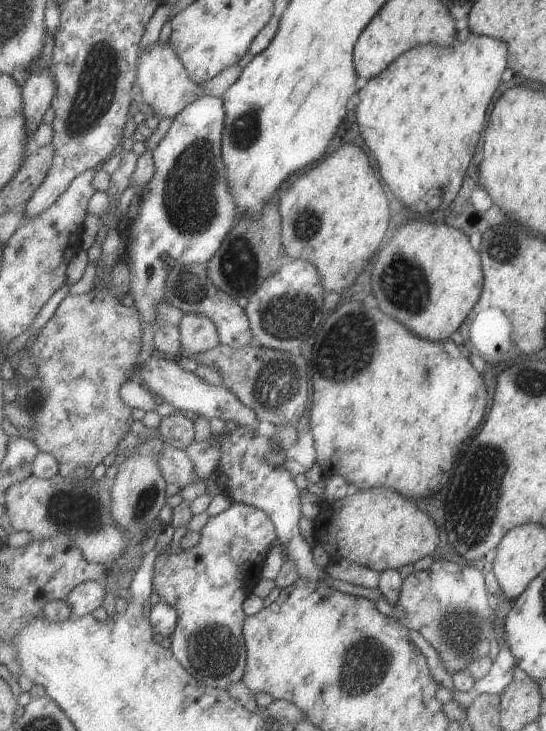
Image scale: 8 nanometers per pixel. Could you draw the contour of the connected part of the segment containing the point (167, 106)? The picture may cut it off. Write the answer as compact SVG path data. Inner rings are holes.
M159 40L151 44L142 52L140 66L138 67L137 90L142 93L143 102L153 109L156 117L175 119L185 108L194 104L201 96L205 95L205 90L196 84L191 78L186 66L179 59L178 53L170 46L169 40L165 43Z

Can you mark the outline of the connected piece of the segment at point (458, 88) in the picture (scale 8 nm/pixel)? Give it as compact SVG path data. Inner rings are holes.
M470 33L470 37L462 39L459 45L453 47L443 47L442 45L426 43L419 47L413 48L411 51L404 53L398 57L399 60L395 60L395 64L391 64L391 68L383 70L379 76L375 76L373 80L369 80L369 84L359 92L363 102L359 106L359 124L361 124L361 130L363 130L363 136L367 140L367 146L369 150L375 154L377 162L379 162L379 168L381 168L381 174L383 174L383 180L389 184L389 188L393 190L395 198L399 198L405 206L409 207L419 214L429 214L429 212L435 212L435 210L447 210L451 206L451 202L457 198L461 188L465 181L465 174L471 169L471 160L477 152L477 146L481 142L481 132L485 130L485 122L487 122L487 110L493 102L493 96L497 94L499 86L501 86L501 78L503 78L503 72L509 68L510 47L507 42L503 40L489 37L488 35L477 35L476 33Z

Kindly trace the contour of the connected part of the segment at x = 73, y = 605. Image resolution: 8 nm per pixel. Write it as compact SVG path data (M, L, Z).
M97 581L79 584L65 602L76 616L99 614L99 607L103 607L103 602L106 602L104 584Z

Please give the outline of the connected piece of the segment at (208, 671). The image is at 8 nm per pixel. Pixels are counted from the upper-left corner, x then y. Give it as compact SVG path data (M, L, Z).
M235 501L227 510L211 517L200 534L201 540L194 547L179 549L172 554L167 548L158 557L154 590L160 600L173 605L179 614L179 625L173 636L171 649L181 665L202 684L215 689L229 689L237 682L244 681L246 676L249 655L244 636L246 616L243 602L266 574L264 562L272 548L271 544L275 540L278 542L278 530L268 512Z

